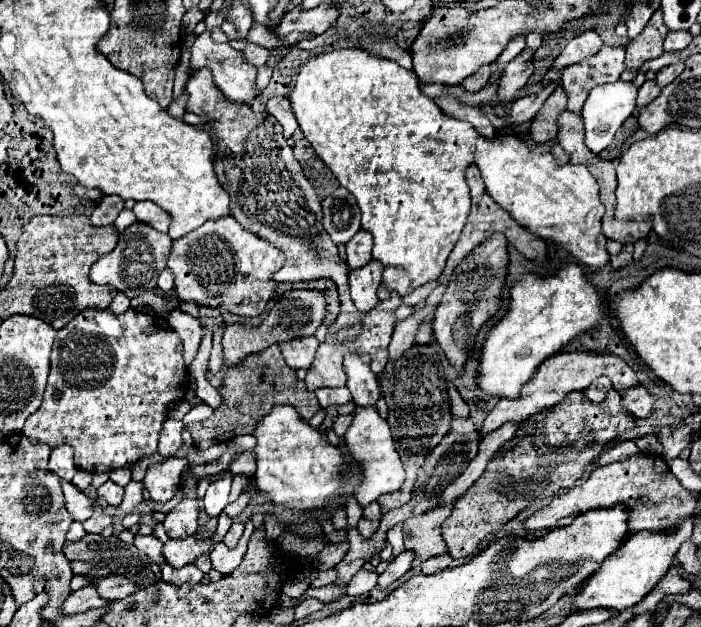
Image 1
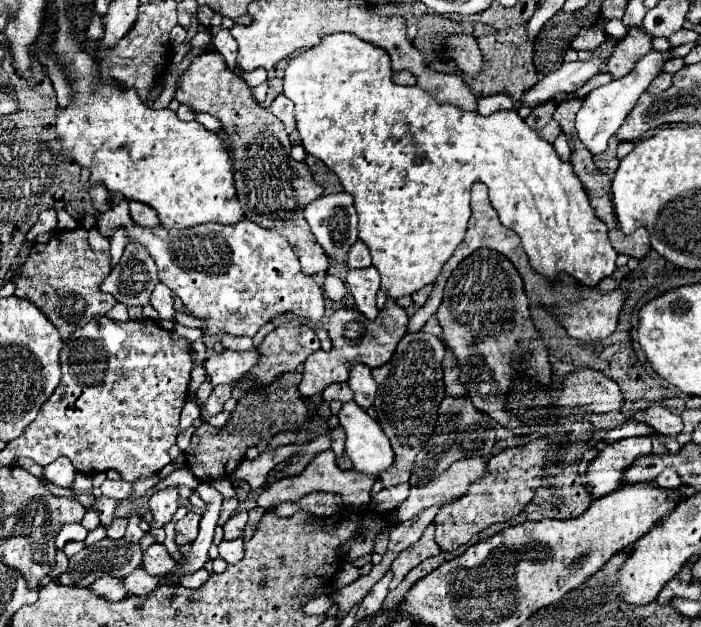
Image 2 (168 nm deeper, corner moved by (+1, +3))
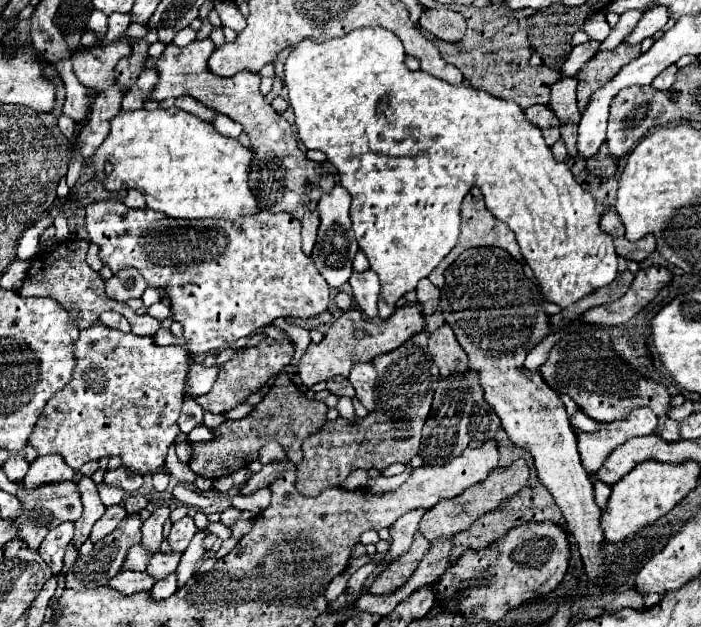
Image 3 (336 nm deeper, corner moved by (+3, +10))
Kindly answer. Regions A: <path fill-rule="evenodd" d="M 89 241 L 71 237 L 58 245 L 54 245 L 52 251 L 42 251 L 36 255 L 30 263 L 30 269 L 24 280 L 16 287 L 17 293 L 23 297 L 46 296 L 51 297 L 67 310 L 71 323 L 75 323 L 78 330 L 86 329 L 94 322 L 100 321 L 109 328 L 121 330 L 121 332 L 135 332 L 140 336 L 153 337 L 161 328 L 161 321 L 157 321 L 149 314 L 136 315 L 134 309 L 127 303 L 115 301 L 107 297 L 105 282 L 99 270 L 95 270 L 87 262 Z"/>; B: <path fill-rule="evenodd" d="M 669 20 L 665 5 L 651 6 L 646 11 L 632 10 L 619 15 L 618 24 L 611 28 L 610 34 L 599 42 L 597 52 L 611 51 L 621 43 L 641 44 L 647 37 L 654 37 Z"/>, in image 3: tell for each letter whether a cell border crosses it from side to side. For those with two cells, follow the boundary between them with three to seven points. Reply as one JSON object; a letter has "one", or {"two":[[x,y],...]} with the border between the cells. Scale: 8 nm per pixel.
{"A":{"two":[[99,320],[99,316],[105,310],[114,310],[126,319],[131,329]]},"B":{"two":[[643,12],[635,26],[623,39],[624,41]]}}

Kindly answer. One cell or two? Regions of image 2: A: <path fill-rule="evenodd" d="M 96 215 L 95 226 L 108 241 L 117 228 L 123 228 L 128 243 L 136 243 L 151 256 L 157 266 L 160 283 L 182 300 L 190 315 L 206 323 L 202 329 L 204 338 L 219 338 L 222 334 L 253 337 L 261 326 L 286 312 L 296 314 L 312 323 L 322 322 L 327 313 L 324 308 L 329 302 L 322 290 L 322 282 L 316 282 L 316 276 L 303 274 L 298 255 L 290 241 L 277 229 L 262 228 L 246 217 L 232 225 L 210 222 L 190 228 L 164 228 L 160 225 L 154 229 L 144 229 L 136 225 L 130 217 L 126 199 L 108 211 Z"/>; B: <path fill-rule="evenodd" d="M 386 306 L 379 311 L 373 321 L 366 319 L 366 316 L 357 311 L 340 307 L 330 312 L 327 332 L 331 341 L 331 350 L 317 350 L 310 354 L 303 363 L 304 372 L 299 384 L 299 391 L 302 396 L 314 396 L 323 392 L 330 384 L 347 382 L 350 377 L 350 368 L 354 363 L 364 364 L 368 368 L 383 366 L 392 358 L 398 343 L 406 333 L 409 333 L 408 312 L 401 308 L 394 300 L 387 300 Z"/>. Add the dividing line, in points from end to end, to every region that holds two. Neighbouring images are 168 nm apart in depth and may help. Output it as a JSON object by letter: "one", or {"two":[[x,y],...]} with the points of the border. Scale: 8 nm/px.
{"A":"one","B":"one"}

